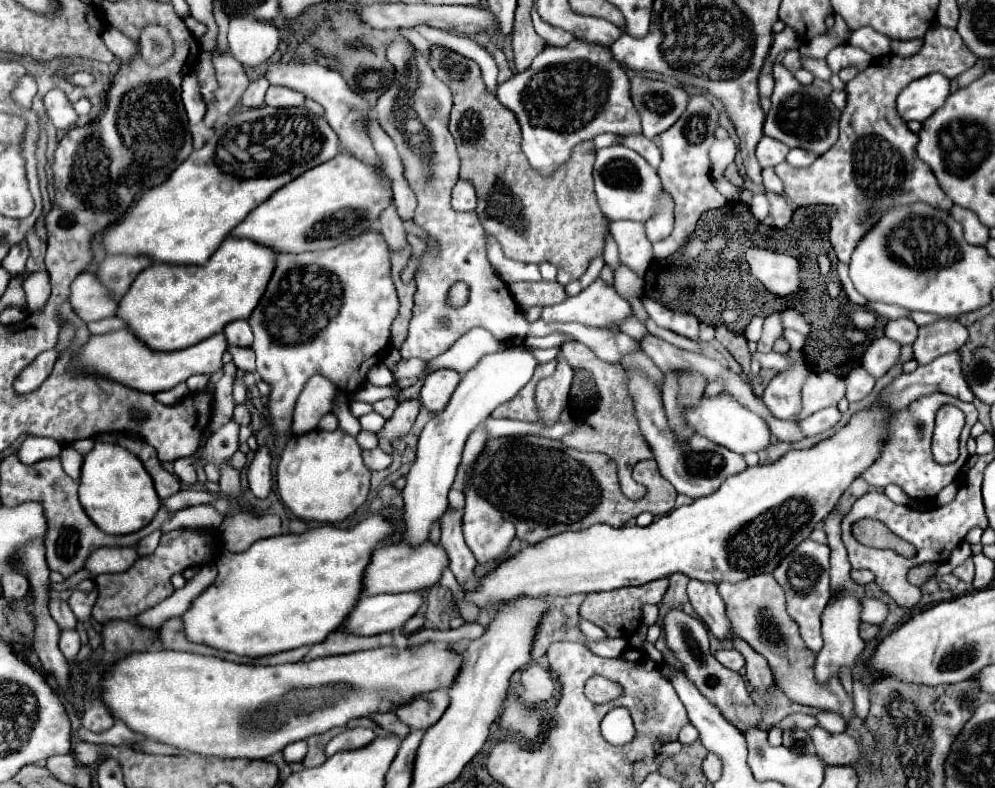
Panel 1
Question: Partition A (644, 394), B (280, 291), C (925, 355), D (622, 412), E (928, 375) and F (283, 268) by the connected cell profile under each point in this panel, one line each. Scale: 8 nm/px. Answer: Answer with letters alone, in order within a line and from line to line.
A
B F
C
D
E

